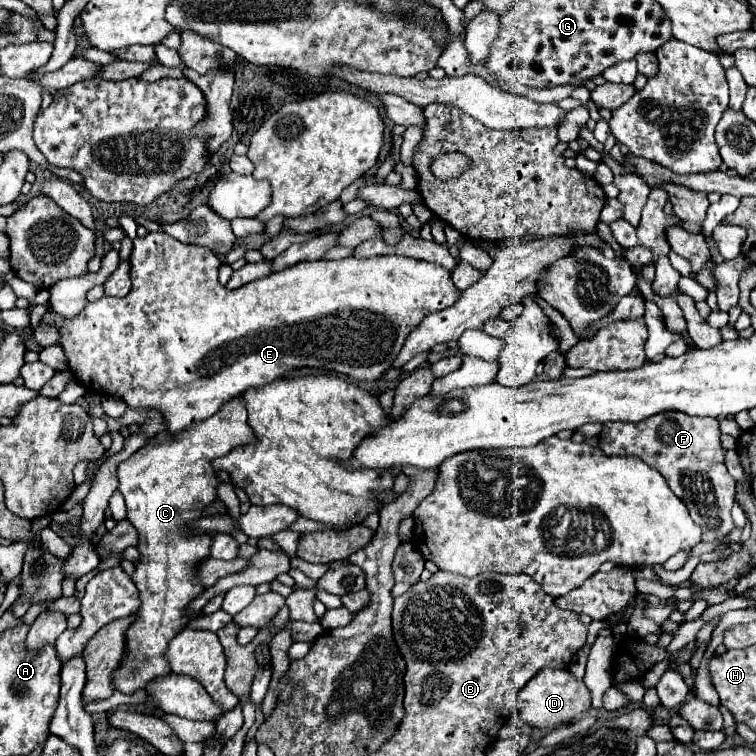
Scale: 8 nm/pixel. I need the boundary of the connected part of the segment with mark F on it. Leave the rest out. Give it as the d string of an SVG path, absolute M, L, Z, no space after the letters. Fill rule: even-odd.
M658 413L658 417L642 423L608 422L600 433L600 449L606 455L636 455L662 473L674 495L688 507L690 517L702 527L702 541L722 539L734 529L730 509L734 505L736 483L724 465L718 419Z

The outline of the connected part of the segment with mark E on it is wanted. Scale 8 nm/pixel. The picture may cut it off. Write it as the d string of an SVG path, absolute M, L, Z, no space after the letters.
M148 233L144 239L136 237L134 239L134 249L130 255L130 263L132 263L132 289L126 297L116 299L116 297L102 297L94 303L86 303L86 307L76 315L76 317L62 317L54 311L46 311L42 317L44 325L54 325L60 331L60 339L58 345L64 349L66 359L68 359L68 367L72 371L72 375L88 389L88 391L96 391L102 395L118 395L128 407L156 407L164 413L164 421L166 421L166 429L170 433L182 431L184 427L208 419L212 417L224 401L230 401L232 397L260 387L260 385L268 385L276 379L288 377L288 373L292 369L302 369L302 367L316 367L316 369L328 369L328 371L336 371L342 375L348 375L352 379L360 379L360 381L376 381L386 369L390 369L392 361L396 359L396 355L400 353L406 337L422 323L422 319L428 313L434 311L442 311L446 307L452 307L454 301L458 301L460 289L456 289L456 285L452 283L452 275L450 271L446 271L444 267L436 265L436 263L424 263L418 259L408 259L408 257L398 257L398 255L382 255L382 257L372 257L368 259L368 265L362 269L362 261L356 257L346 257L340 261L310 261L310 263L298 263L294 267L288 267L280 273L270 273L268 277L262 277L250 285L244 285L236 291L228 291L226 287L222 287L218 283L218 267L220 263L214 263L214 255L212 251L204 251L204 247L200 245L184 245L180 241L176 241L174 237L166 235L166 233Z

